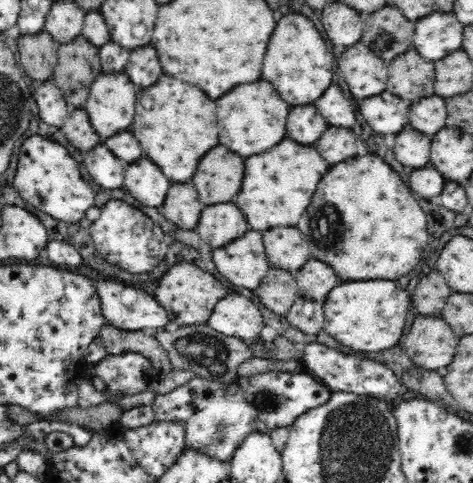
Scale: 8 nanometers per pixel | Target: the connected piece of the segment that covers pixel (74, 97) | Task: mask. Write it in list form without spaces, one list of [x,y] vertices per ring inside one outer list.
[[[81,34],[68,43],[60,44],[51,81],[56,84],[71,107],[81,107],[88,98],[92,82],[103,72],[99,48]]]

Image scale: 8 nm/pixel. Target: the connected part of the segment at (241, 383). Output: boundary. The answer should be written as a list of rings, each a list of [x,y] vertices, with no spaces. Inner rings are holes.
[[[269,371],[248,378],[238,378],[234,383],[196,376],[187,383],[169,391],[167,396],[156,396],[151,407],[155,420],[183,422],[185,448],[195,448],[204,454],[228,462],[252,430],[269,434],[278,426],[292,426],[298,416],[310,408],[324,403],[332,391],[307,371]]]

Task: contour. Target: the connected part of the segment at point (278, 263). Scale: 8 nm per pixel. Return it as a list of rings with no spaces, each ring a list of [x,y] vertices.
[[[274,228],[262,236],[265,253],[273,267],[295,272],[311,256],[308,243],[296,228]]]

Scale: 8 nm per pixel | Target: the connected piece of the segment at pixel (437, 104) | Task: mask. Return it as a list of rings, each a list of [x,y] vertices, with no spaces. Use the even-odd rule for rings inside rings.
[[[436,94],[422,98],[410,108],[410,124],[429,136],[445,127],[447,116],[444,99]]]

